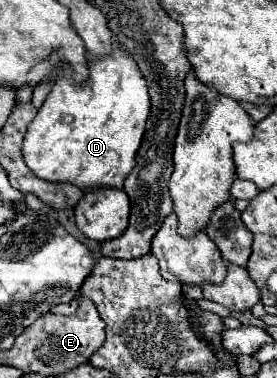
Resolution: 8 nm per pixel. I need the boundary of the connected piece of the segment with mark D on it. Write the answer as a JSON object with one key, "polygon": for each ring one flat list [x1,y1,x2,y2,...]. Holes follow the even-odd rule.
{"polygon":[[114,47,110,57,90,59,90,77,82,87,72,83,72,75,64,75,52,91,48,93,44,105,38,109,36,117,30,121,28,131,22,143,22,157,28,169,44,181,52,183,72,183,82,191,90,191,96,187,114,187,122,189,128,171,136,165,136,151,140,147,144,125,150,115,150,95,148,85,138,71,138,65,132,57,122,49],[62,115,70,115,70,121,64,121]]}

